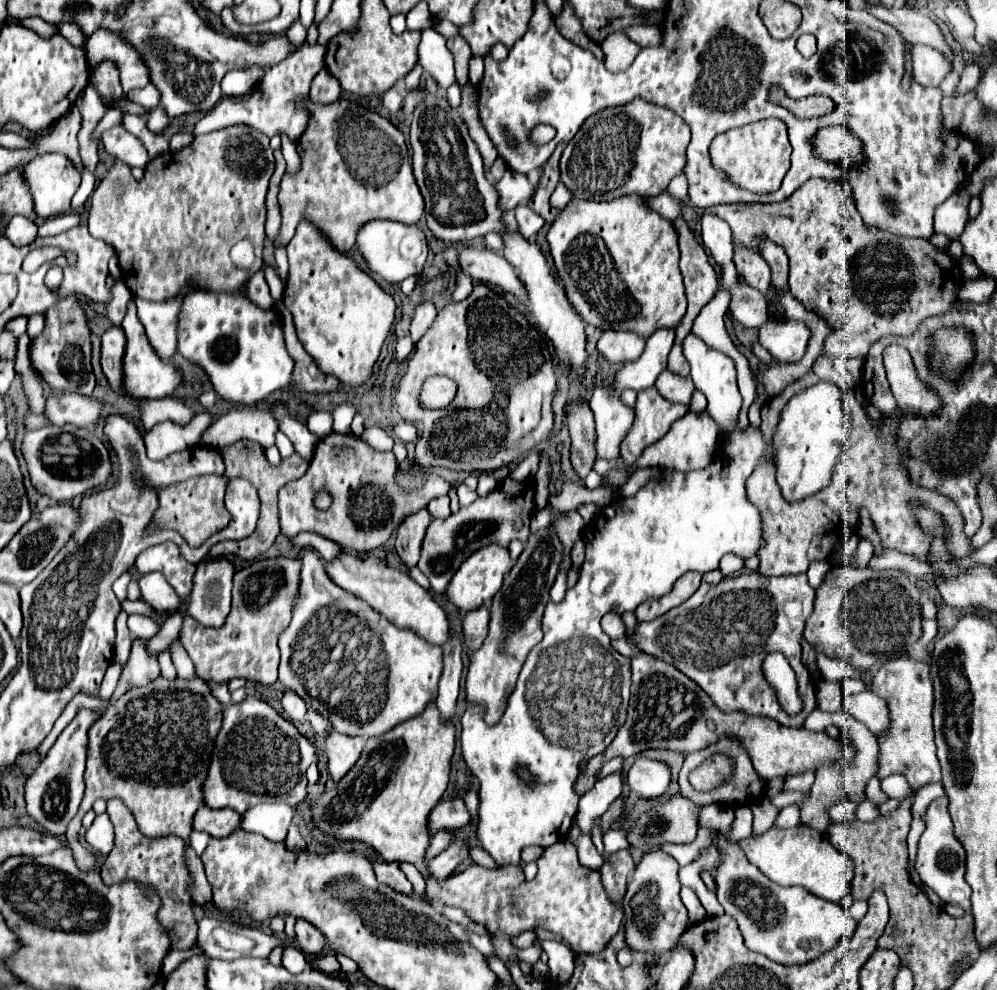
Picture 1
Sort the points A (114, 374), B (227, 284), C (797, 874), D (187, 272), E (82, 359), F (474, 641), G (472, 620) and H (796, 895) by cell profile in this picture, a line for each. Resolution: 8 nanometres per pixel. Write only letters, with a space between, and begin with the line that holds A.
A
B D
C
E
F G
H

